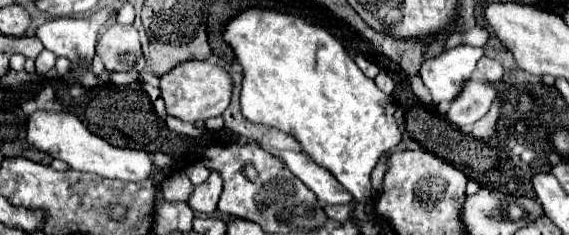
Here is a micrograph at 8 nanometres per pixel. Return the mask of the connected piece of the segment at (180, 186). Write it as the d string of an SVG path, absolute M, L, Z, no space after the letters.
M177 171L177 173L171 173L169 181L165 181L161 189L167 201L187 201L193 185L183 171Z

